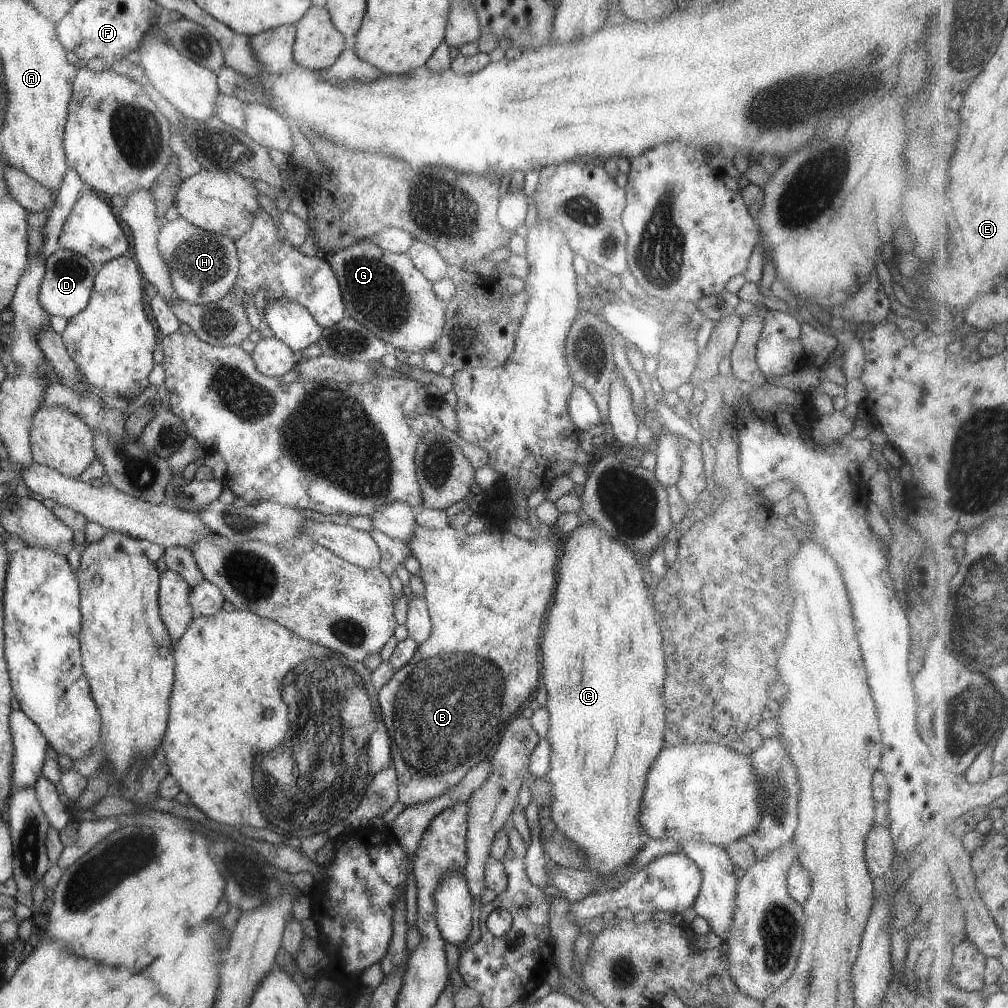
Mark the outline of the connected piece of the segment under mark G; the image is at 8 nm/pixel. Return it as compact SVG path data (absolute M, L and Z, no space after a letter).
M363 239L336 251L328 262L338 278L346 316L362 323L389 346L407 351L409 355L432 350L432 344L442 334L445 305L433 292L433 283L413 266L406 253L390 253Z

